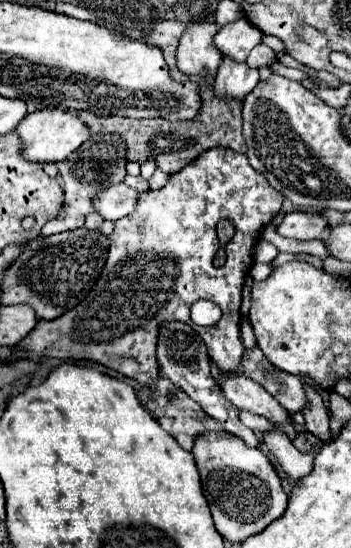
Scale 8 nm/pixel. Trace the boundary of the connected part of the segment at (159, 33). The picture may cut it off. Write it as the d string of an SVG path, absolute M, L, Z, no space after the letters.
M160 21L156 23L154 31L148 35L148 43L150 45L158 45L164 51L164 59L170 67L170 75L178 75L178 81L184 82L190 79L189 76L178 71L176 67L176 49L178 49L178 39L184 33L184 29L188 27L188 23L180 23L180 21Z

